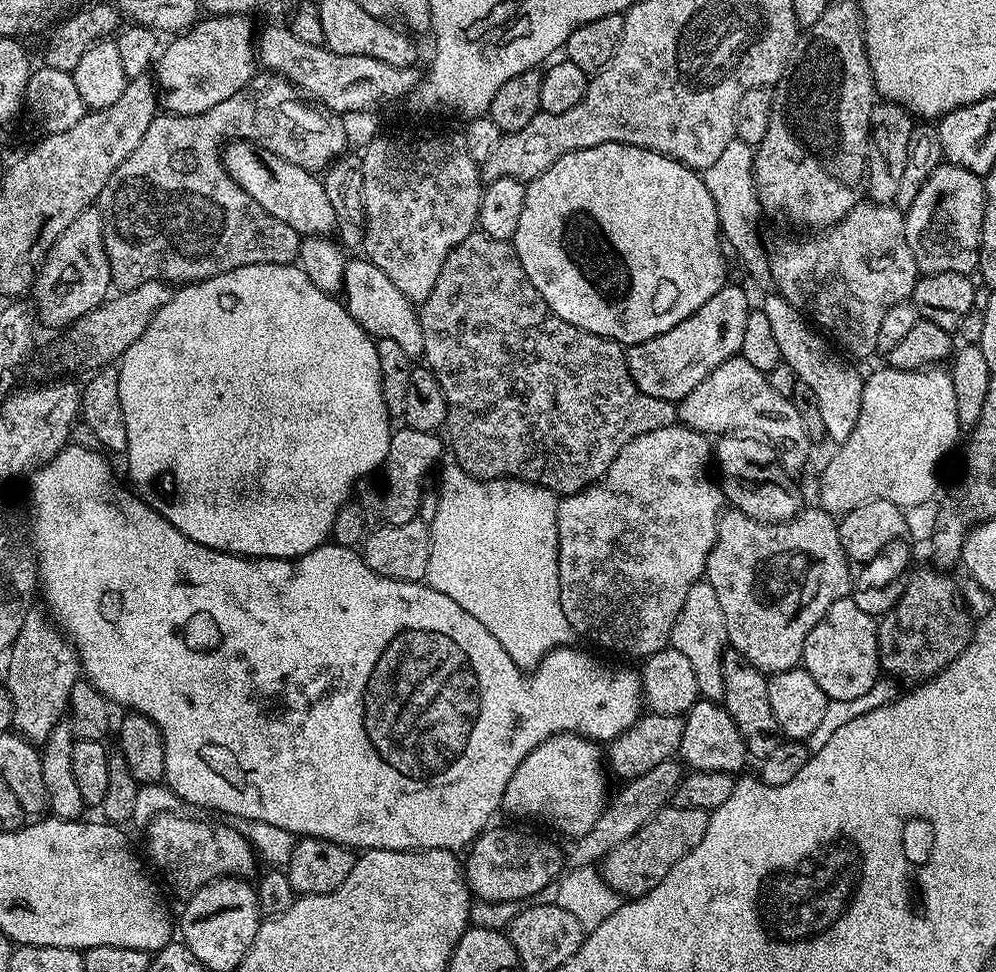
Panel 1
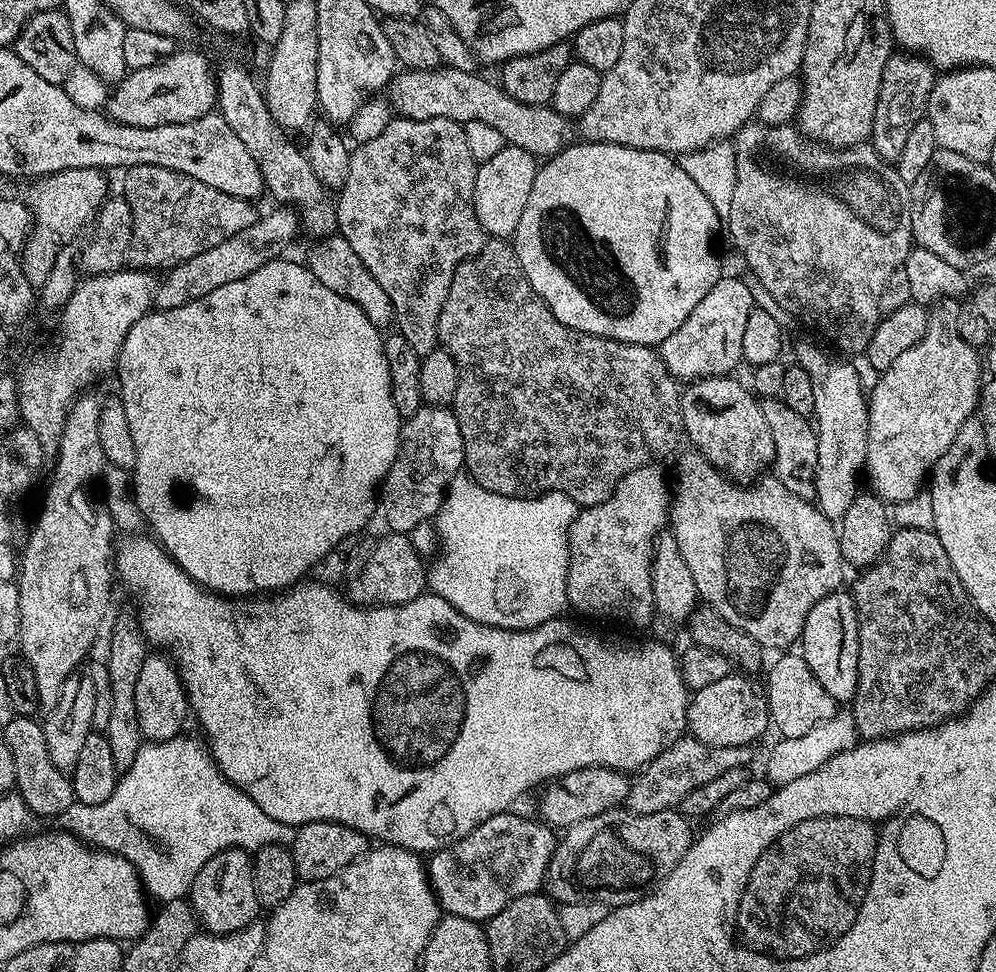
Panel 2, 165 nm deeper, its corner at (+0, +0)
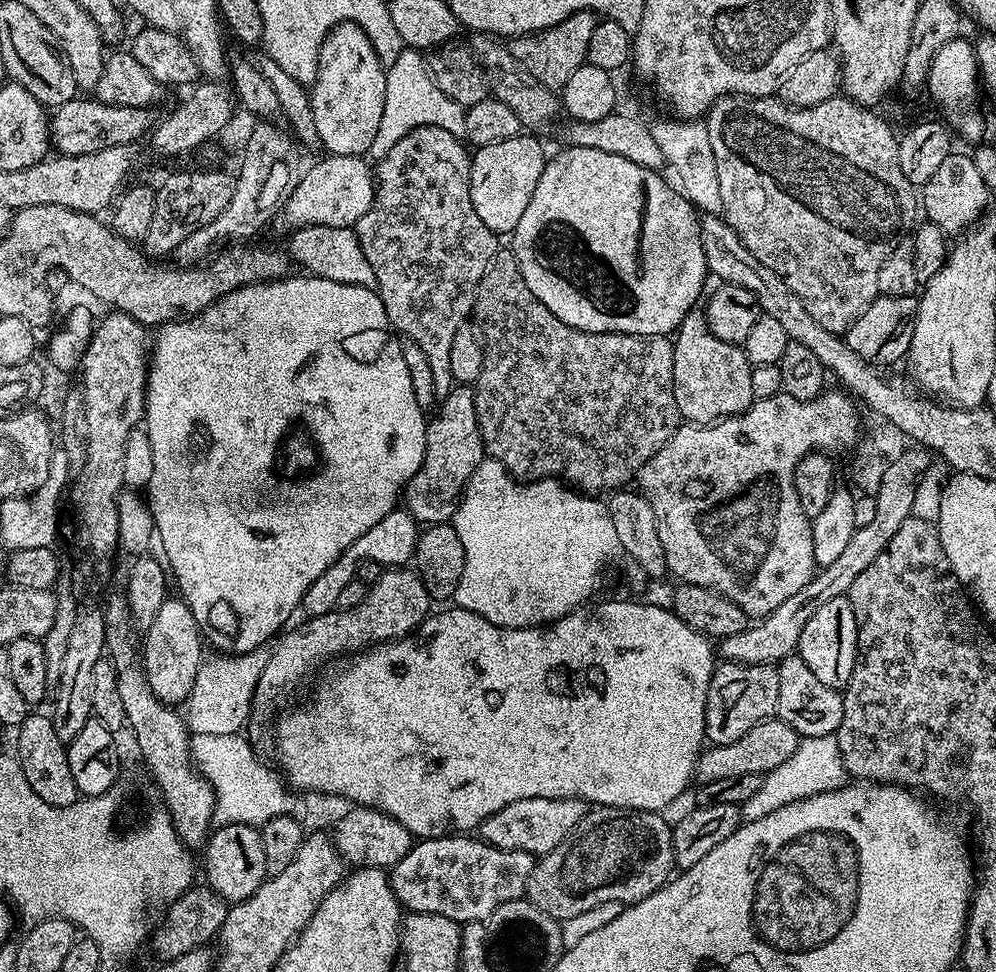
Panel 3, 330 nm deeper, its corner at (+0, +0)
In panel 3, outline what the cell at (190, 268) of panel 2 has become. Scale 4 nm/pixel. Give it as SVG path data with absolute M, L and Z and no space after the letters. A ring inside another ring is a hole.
M324 154L320 158L317 164L312 164L305 170L301 180L299 177L291 185L283 201L282 216L284 212L284 220L289 224L289 229L304 228L308 224L352 228L376 201L374 168L364 156Z

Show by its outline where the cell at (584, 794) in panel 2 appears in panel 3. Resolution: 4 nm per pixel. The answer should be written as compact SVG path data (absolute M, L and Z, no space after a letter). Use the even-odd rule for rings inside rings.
M522 798L490 814L480 824L478 836L495 848L522 850L539 858L554 850L554 846L558 846L572 833L572 828L578 826L585 811L585 801L579 798Z

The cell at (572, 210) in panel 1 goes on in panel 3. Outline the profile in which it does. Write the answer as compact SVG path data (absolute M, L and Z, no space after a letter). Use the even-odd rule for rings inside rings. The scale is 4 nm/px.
M593 148L563 149L556 157L549 159L542 170L542 178L538 178L538 186L534 186L534 198L530 198L530 206L522 213L515 232L510 236L510 247L520 267L526 286L566 326L574 326L587 332L625 332L635 336L668 336L675 333L688 312L697 307L696 299L704 288L704 279L709 279L710 273L706 266L706 254L702 250L702 234L700 233L700 216L692 203L685 198L683 192L672 188L663 180L660 172L651 172L648 168L634 166L634 162L626 162L618 154L606 154L606 150Z

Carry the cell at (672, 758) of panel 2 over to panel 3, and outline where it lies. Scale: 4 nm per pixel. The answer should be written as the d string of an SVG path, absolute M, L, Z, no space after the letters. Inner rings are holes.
M778 718L763 720L754 730L746 730L738 742L726 742L725 744L712 744L705 747L696 760L694 780L697 785L706 785L719 782L721 778L734 778L739 781L750 774L764 776L770 770L778 770L794 750L798 750L802 737L786 722Z

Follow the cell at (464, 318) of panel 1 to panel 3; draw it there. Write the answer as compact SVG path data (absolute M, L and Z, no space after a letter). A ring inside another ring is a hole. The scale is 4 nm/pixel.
M501 247L499 252L490 258L490 266L486 266L486 274L476 287L476 297L472 307L471 319L476 320L475 327L484 346L484 361L482 362L482 374L476 379L474 391L474 406L478 418L478 430L484 443L485 453L491 459L502 462L502 466L513 478L521 482L533 480L551 480L559 478L577 489L588 494L600 494L596 492L611 493L613 490L623 489L637 479L640 468L670 442L670 438L682 423L682 417L678 410L678 402L674 402L674 350L672 340L668 336L635 336L625 332L587 332L578 330L574 326L566 326L562 318L550 314L538 298L526 286L526 282L520 273L520 267L516 261L516 255L511 247Z

